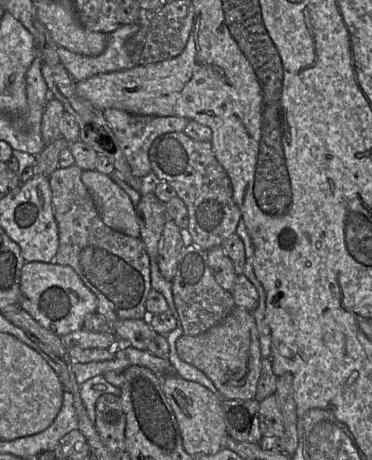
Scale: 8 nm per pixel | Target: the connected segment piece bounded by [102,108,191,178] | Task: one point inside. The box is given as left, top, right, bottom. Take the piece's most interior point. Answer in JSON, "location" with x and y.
{"location":[135,133]}

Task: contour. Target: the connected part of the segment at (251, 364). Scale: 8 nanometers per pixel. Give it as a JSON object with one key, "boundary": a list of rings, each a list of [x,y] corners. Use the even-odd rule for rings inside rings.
{"boundary":[[[235,306],[217,325],[196,336],[181,335],[176,351],[186,363],[201,370],[214,384],[223,399],[252,400],[261,372],[260,341],[252,313]]]}

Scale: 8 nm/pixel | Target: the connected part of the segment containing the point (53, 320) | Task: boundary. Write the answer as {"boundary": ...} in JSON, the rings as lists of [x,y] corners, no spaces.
{"boundary":[[[26,262],[21,269],[19,305],[37,322],[63,336],[83,328],[88,314],[97,312],[96,295],[70,267],[57,263]]]}

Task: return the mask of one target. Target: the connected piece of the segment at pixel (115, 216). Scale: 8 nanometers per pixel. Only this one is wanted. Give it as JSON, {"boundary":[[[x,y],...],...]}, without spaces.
{"boundary":[[[96,170],[82,171],[81,180],[89,191],[103,222],[113,230],[140,237],[135,207],[128,194],[111,178]]]}

